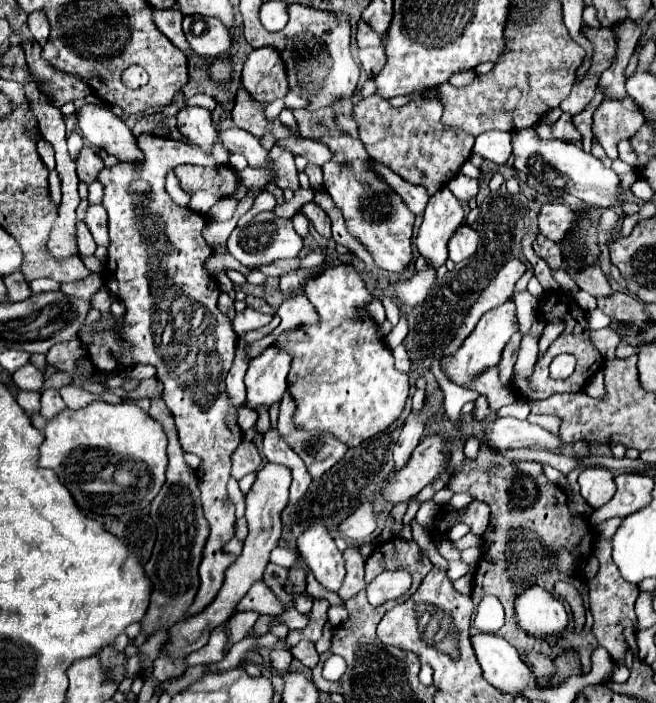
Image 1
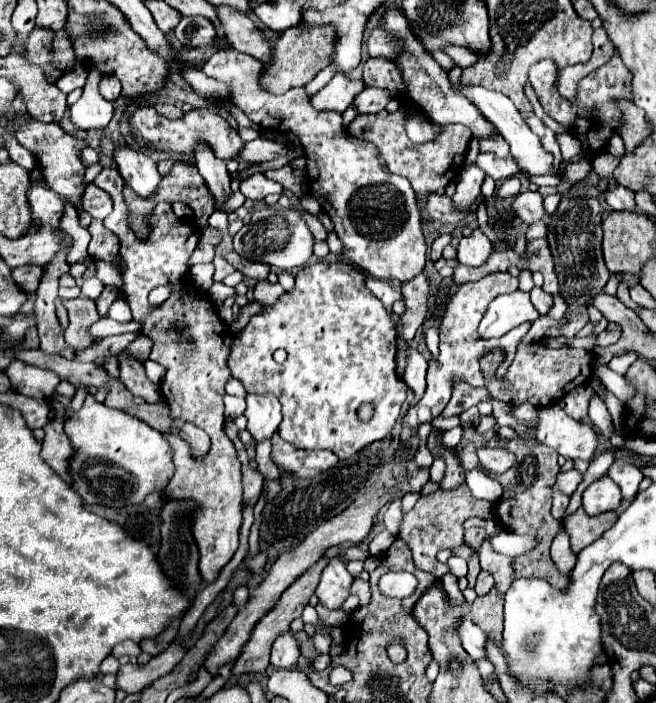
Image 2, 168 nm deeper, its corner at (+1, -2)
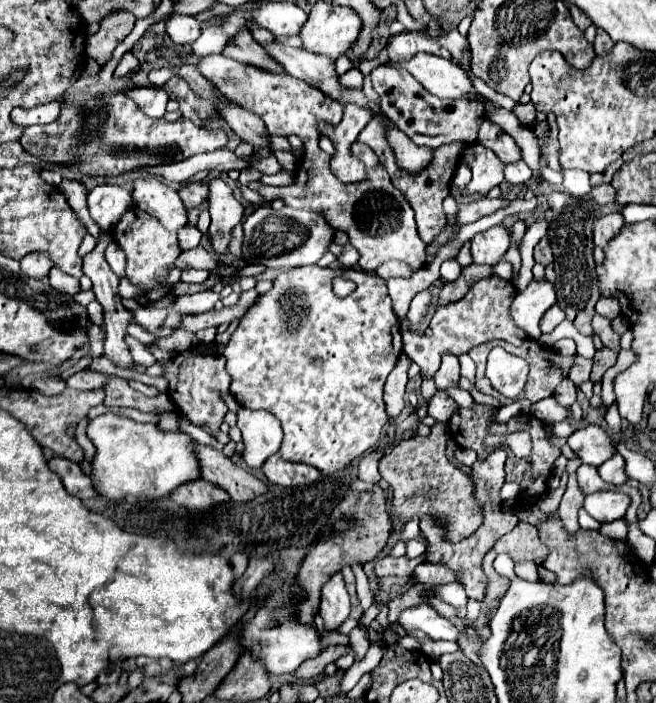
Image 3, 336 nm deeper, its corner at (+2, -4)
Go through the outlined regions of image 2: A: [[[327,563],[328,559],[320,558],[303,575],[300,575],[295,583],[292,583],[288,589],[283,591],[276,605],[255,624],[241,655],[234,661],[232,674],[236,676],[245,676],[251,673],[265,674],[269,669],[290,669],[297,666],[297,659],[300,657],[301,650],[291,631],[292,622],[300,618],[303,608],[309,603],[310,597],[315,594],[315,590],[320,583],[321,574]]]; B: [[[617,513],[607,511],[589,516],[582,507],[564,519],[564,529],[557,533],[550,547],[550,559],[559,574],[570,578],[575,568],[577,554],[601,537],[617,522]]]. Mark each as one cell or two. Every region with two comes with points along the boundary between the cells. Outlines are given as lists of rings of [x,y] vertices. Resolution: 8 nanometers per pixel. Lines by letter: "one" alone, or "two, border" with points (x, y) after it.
A: two, border (290, 631), (284, 630), (271, 644), (269, 651), (269, 665), (271, 668)
B: two, border (564, 528), (569, 538), (570, 548), (576, 554)

